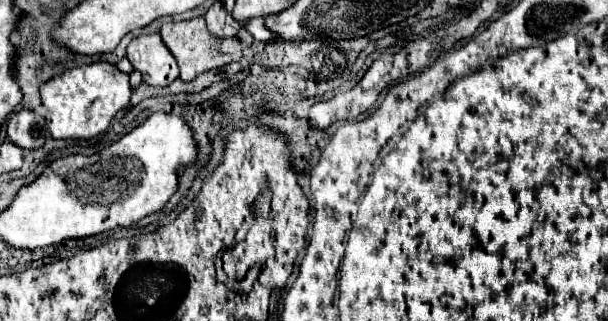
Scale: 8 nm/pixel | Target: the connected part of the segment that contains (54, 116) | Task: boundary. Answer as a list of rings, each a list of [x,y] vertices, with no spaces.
[[[107,61],[73,67],[41,85],[41,101],[47,109],[45,119],[53,139],[89,139],[107,131],[117,111],[127,107],[131,97],[129,75]]]

